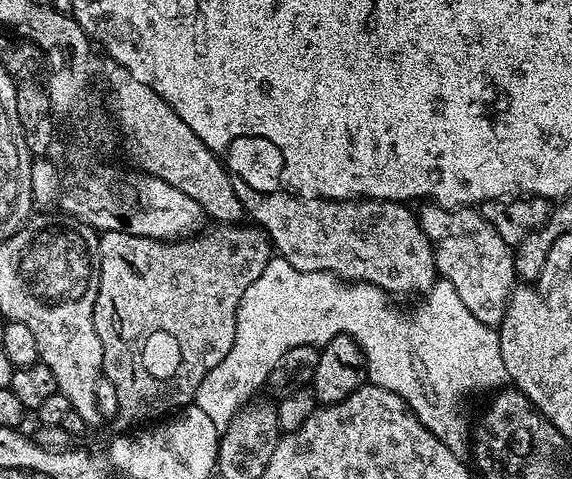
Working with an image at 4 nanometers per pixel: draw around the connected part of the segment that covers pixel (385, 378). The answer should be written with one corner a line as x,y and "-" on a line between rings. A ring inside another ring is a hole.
280,257
270,258
267,269
263,269
263,273
259,273
259,277
255,281
251,281
251,285
247,285
247,293
243,293
243,301
239,301
237,324
235,325
235,345
231,345
231,353
227,353
227,357
223,357
223,361
219,361
219,365
215,365
215,369
211,369
211,373
207,373
207,377
203,377
195,396
196,407
203,409
203,413
207,413
207,417
211,417
211,421
216,427
223,429
227,425
231,425
231,417
235,417
237,410
245,403
250,402
260,392
257,391
260,387
264,388
268,384
271,369
275,369
275,364
279,362
279,357
283,357
283,353
287,353
287,349
295,349
299,345
311,345
320,349
335,337
349,335
356,340
361,350
365,352
365,373
368,382
374,387
382,387
391,393
395,393
408,405
413,416
428,431
435,433
435,437
439,437
439,441
443,441
447,445
447,449
451,449
451,453
462,457
468,456
471,451
471,419
468,419
461,412
461,402
464,401
465,395
471,394
472,391
489,391
488,393
493,393
504,388
510,382
507,365
503,365
503,353
499,349
497,331
483,325
483,321
479,321
479,317
475,317
475,313
471,313
471,309
467,309
467,305
463,305
459,293
455,293
453,286
442,278
438,278
437,282
433,284
432,289
427,292
427,297
414,302
417,304
410,311
401,312
392,302
396,303
383,289
379,289
370,283
354,283
326,271
300,271
295,269
295,265
291,265
286,259

